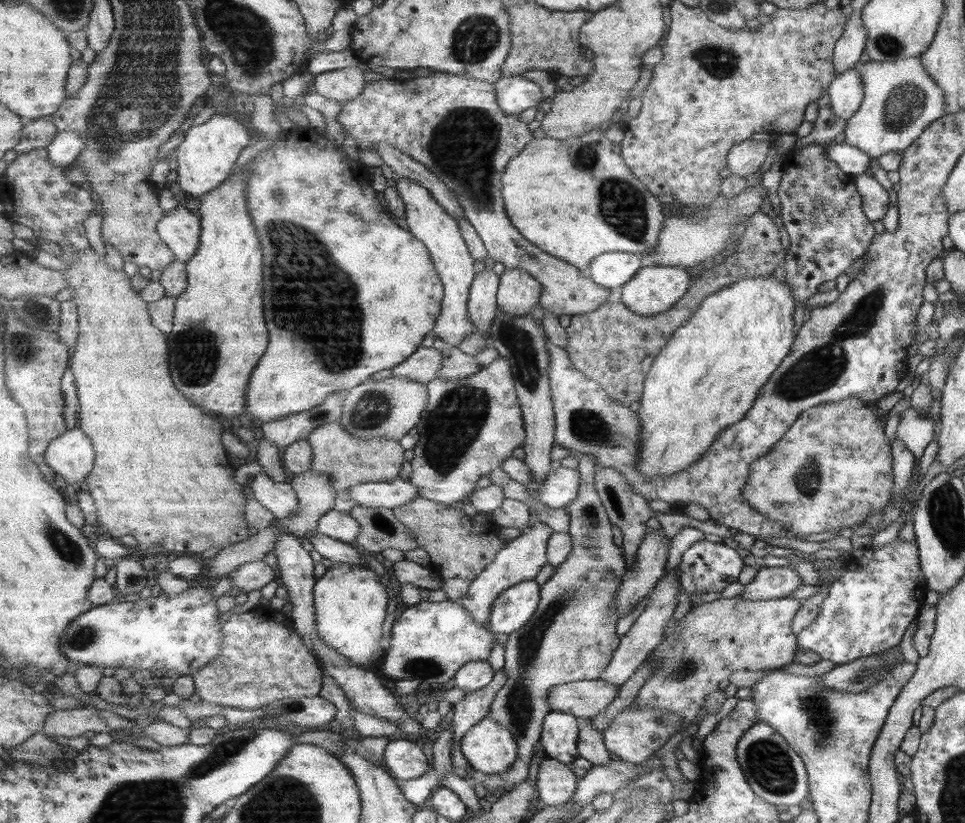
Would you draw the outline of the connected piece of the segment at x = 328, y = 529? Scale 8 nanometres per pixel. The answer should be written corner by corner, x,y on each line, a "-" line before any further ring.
332,509
320,519
319,532
343,540
344,542
356,542
362,534
362,523
352,513
340,512

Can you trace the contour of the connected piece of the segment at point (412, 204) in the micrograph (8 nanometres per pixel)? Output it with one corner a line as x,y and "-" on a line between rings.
397,178
397,182
398,190
404,197
409,228
431,250
432,258
435,259
436,268
447,290
435,334
442,341
460,347
470,334
478,331
478,325
470,317
469,308
472,288
477,278
476,258
468,246
467,239
464,238
460,222
438,203
431,190
408,178

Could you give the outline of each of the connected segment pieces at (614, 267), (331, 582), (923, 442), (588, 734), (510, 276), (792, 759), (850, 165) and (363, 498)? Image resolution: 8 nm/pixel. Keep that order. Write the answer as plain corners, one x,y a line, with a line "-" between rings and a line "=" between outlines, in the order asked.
628,252
604,253
594,260
589,275
602,286
619,292
642,269
642,257
=
348,562
334,563
326,576
318,580
315,594
317,630
326,645
342,654
351,664
362,668
371,668
380,658
386,658
388,651
382,646
382,638
390,596
387,586
380,582
380,575
369,566
358,566
=
910,407
903,409
900,416
896,437
906,444
916,459
920,459
926,446
934,440
937,430
930,408
922,411
922,409
=
586,717
580,729
579,757
596,766
611,764
615,758
606,744
605,732
596,727
593,717
=
508,268
502,275
499,304
504,311
516,315
531,314
542,297
543,284
528,270
=
756,720
756,724
740,737
736,750
738,764
747,776
752,790
760,798
773,805
782,806
800,805
809,795
807,770
800,756
786,742
786,739
774,730
770,724
=
833,142
827,146
827,158
836,162
845,174
854,176
867,173
873,160
868,154
846,142
=
399,477
394,482
364,482
350,487
350,499
364,508
391,508
418,499
420,488
410,480

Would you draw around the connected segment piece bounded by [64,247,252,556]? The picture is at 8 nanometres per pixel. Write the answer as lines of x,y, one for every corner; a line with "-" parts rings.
89,247
84,251
79,251
80,259
76,264
68,266
64,271
69,283
69,288
74,289
73,300
80,306
80,336
79,343
74,348
73,360
71,361
71,370
78,378
78,388
80,388
80,400
82,400
82,428
88,430
88,434
92,434
92,440
96,442
96,450
98,450
98,458
96,458
96,470
92,470
90,478
90,490
96,498
98,510
100,510
100,522
112,532
111,536
118,538
120,536
128,536
132,534
138,538
140,542
138,548
152,548
154,542
164,542
159,544
164,546
166,554
175,553
178,555
200,555
206,550
219,548
219,550
227,549
236,543
248,540
250,535
250,524
246,520
246,503
248,503
247,490
248,487
240,484
236,480
237,468
232,465
229,453
224,448
224,432
226,428
222,426
220,420
208,416
200,406
192,404
182,390
178,390
178,386
172,380
172,370
170,370
170,346
169,335
159,326
156,326
152,313
150,313
150,303
142,297
138,290
134,290
132,286
132,278
126,274
124,269
117,270
106,260
104,255
100,254
96,248

